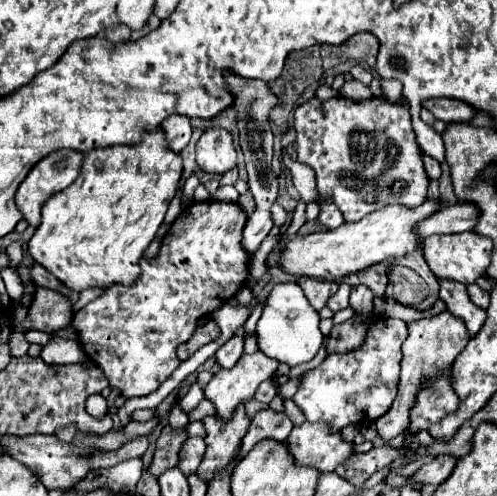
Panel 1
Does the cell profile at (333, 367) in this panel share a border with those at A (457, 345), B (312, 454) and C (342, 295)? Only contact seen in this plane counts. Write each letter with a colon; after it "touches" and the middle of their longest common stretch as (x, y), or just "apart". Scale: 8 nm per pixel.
A: touches (398, 375)
B: touches (324, 424)
C: apart

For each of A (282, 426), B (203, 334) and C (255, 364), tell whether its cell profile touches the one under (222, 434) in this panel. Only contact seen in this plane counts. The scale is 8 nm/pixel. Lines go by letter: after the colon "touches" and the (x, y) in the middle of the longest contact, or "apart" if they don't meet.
A: touches (243, 438)
B: apart
C: touches (232, 415)

